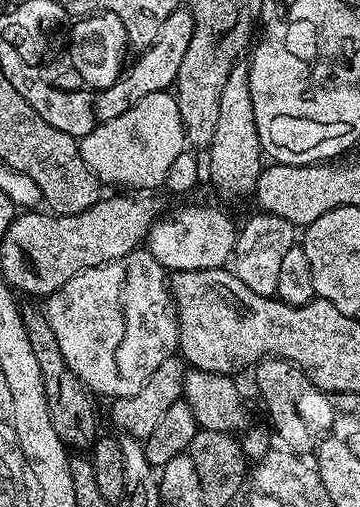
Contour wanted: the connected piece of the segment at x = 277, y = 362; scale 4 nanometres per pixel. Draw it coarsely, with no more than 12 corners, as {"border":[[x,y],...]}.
{"border":[[255,363],[267,421],[285,447],[315,451],[333,399],[300,366]]}

